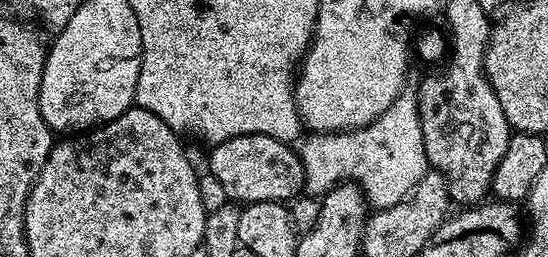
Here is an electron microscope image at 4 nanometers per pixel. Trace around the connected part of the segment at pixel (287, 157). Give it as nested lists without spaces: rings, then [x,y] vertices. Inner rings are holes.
[[[259,133],[233,137],[211,147],[206,168],[223,185],[229,201],[238,204],[285,203],[296,198],[305,189],[301,155],[291,148],[287,142]]]

